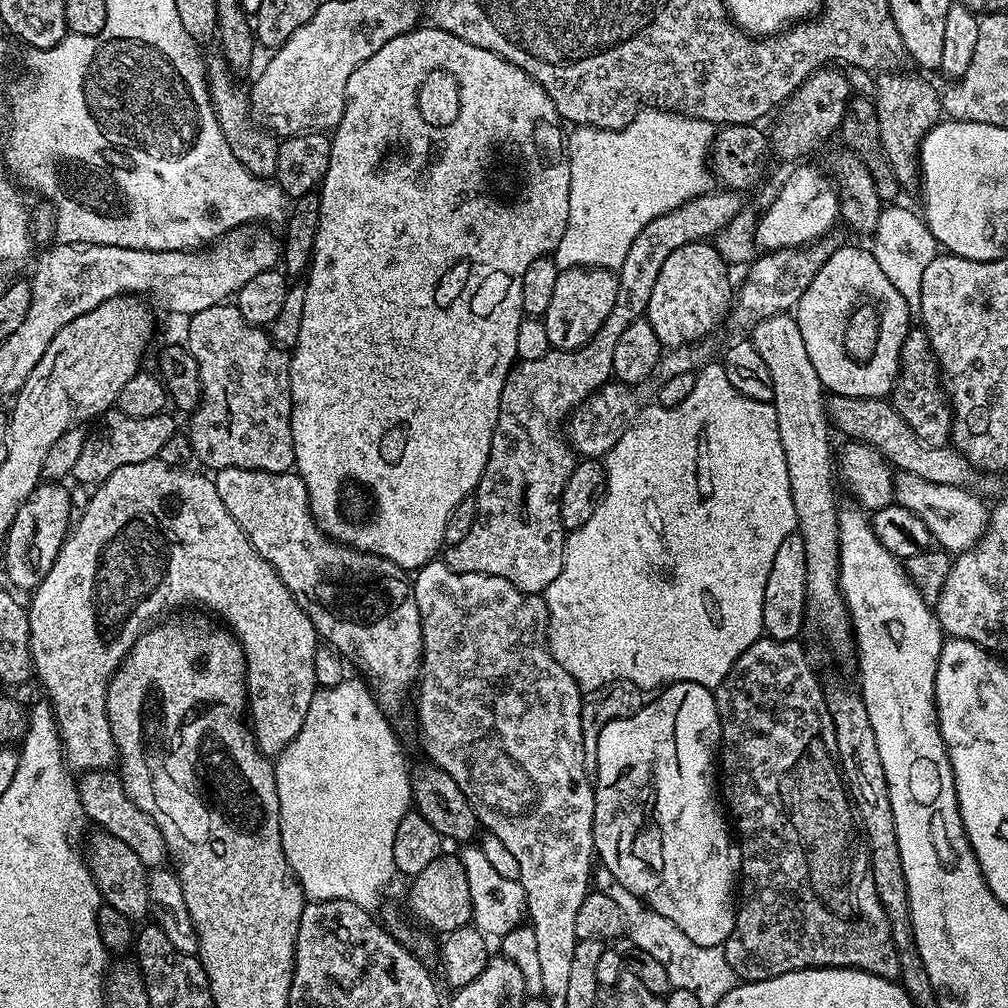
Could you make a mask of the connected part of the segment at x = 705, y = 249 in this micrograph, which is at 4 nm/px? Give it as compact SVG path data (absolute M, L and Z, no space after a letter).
M712 242L678 246L658 273L654 291L650 294L650 306L646 318L654 326L661 345L669 349L682 344L696 344L708 336L720 323L725 323L734 300L734 284L728 277L730 265L722 258L720 249Z

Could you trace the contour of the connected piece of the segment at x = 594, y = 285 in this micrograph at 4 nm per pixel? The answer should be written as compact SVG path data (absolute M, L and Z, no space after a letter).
M566 268L554 282L554 295L543 314L546 338L555 351L578 350L590 342L604 322L610 310L614 310L614 298L618 298L620 281L615 271L607 268Z

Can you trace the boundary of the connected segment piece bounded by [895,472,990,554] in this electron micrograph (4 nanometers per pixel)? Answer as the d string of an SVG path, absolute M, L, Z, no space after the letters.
M909 472L897 475L895 482L895 499L906 510L918 514L922 522L926 522L926 528L930 530L933 541L943 551L959 554L970 550L984 539L990 508L979 500L981 497L975 491L958 486L938 486L938 482L926 482L926 478L918 478Z

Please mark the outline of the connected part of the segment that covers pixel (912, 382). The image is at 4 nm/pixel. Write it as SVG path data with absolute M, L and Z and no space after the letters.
M909 327L900 351L900 374L896 377L896 386L890 393L890 403L896 407L898 414L906 418L906 426L918 434L918 438L926 446L945 447L952 438L952 405L948 393L944 390L944 382L940 375L940 366L930 346L930 338L924 333L923 327Z

